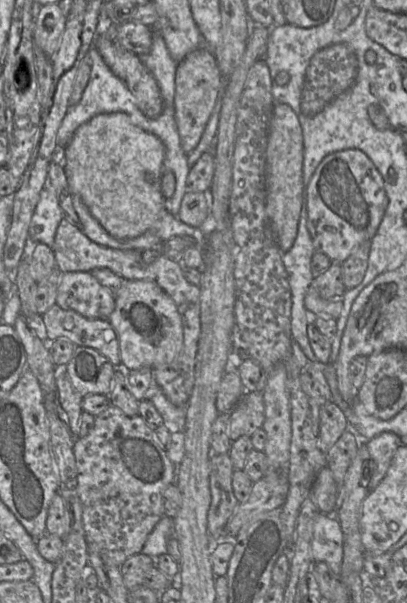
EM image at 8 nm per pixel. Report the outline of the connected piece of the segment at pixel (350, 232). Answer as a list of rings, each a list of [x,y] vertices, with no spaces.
[[[347,149],[331,153],[323,158],[306,188],[307,229],[315,252],[325,254],[334,263],[343,263],[354,250],[375,236],[384,216],[388,199],[382,176],[372,161],[360,150]]]

